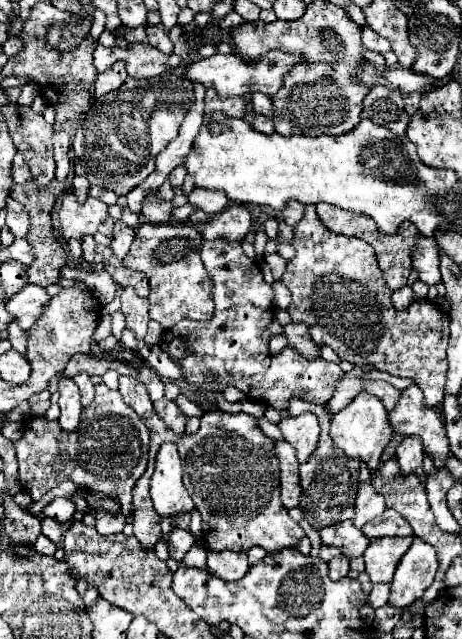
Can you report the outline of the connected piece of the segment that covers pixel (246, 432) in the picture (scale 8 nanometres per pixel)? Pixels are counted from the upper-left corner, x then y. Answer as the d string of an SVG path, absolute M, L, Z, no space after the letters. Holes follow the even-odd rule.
M209 411L205 415L205 427L201 427L195 435L177 435L173 443L181 455L183 483L191 499L197 501L197 511L203 517L203 539L209 551L247 551L255 545L263 547L267 553L277 553L287 547L299 551L299 541L305 537L305 531L289 517L279 499L279 461L273 455L273 439L259 429L255 417L245 413L231 415L223 411ZM199 443L205 443L205 455L211 455L211 469L205 465L205 471L197 475L197 481L191 481L191 461L199 461Z

